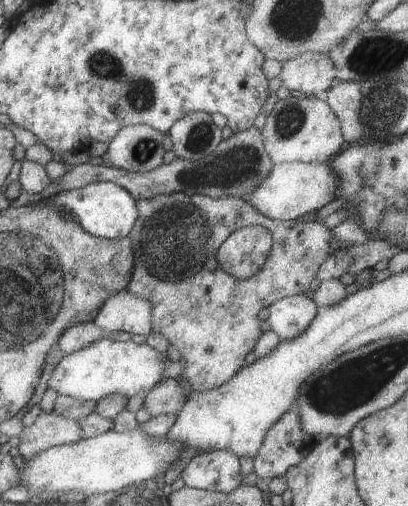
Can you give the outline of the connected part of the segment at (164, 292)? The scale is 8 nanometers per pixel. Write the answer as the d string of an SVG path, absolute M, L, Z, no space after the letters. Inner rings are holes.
M171 193L170 195L159 195L153 198L143 199L139 202L141 218L136 224L136 229L133 230L131 236L134 238L134 245L136 248L136 269L133 282L129 286L129 290L142 297L149 298L156 306L154 307L154 330L165 334L171 340L172 344L182 348L184 354L184 360L187 361L186 369L183 371L183 375L190 380L194 391L210 391L219 388L224 382L227 382L236 376L237 373L243 369L245 364L245 356L256 348L255 344L263 336L264 332L261 330L261 320L259 320L259 312L265 308L265 306L272 305L275 301L280 301L282 298L290 297L293 295L305 295L311 282L318 276L318 270L325 260L327 260L335 251L339 249L348 249L352 242L341 242L339 238L333 233L333 231L323 224L323 222L295 222L291 221L276 221L269 217L262 215L251 203L245 201L239 197L224 197L213 198L205 195L188 195L187 193ZM247 225L261 225L268 228L271 231L273 237L273 246L270 250L269 256L262 266L262 269L255 273L251 278L241 280L233 278L227 274L227 271L223 270L223 266L220 262L220 250L221 245L227 240L232 233L236 230L243 229Z

